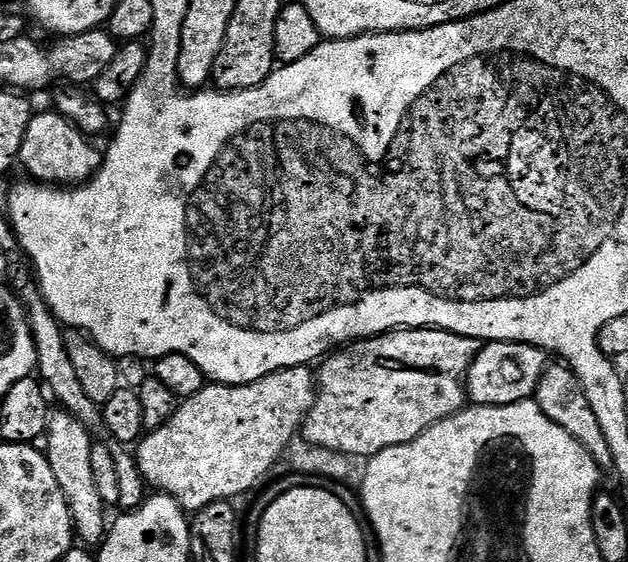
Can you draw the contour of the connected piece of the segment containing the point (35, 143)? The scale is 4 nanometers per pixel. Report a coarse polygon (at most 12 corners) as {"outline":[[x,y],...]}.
{"outline":[[54,109],[32,114],[19,163],[48,185],[86,183],[104,152]]}

